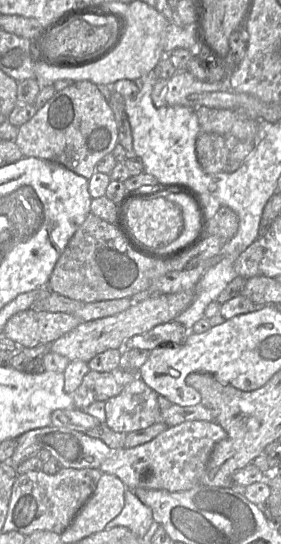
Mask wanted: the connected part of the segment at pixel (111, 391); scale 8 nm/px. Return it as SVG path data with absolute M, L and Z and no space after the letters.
M120 367L110 372L90 370L84 376L80 386L70 394L75 408L84 410L94 402L106 402L117 396L136 377L136 374Z

